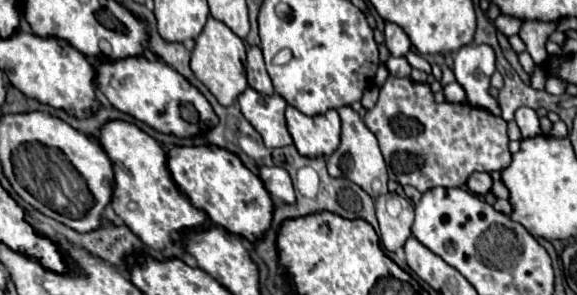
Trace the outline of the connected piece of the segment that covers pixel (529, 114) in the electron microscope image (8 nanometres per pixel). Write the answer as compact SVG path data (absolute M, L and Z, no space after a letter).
M519 108L515 112L515 122L521 130L521 136L523 138L535 138L535 136L541 136L541 128L539 128L539 116L533 108Z

